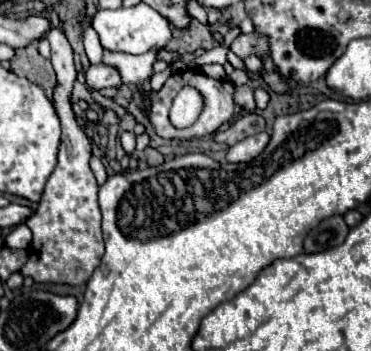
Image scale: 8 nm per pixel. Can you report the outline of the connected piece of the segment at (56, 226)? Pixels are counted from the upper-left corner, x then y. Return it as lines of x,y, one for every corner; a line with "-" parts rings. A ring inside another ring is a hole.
51,28
47,34
51,42
51,64
57,74
57,86
53,90
53,106
61,120
61,144
59,144
59,164
39,200
37,212
25,220
33,232
33,244
29,248
29,260
19,270
21,276
31,276
35,282
65,282
71,286
85,284
93,270
99,266
105,244
101,236
101,212
97,206
97,180
89,168
91,142
87,134
75,120
71,106
71,90
77,80
77,70
73,64
73,50
65,34

